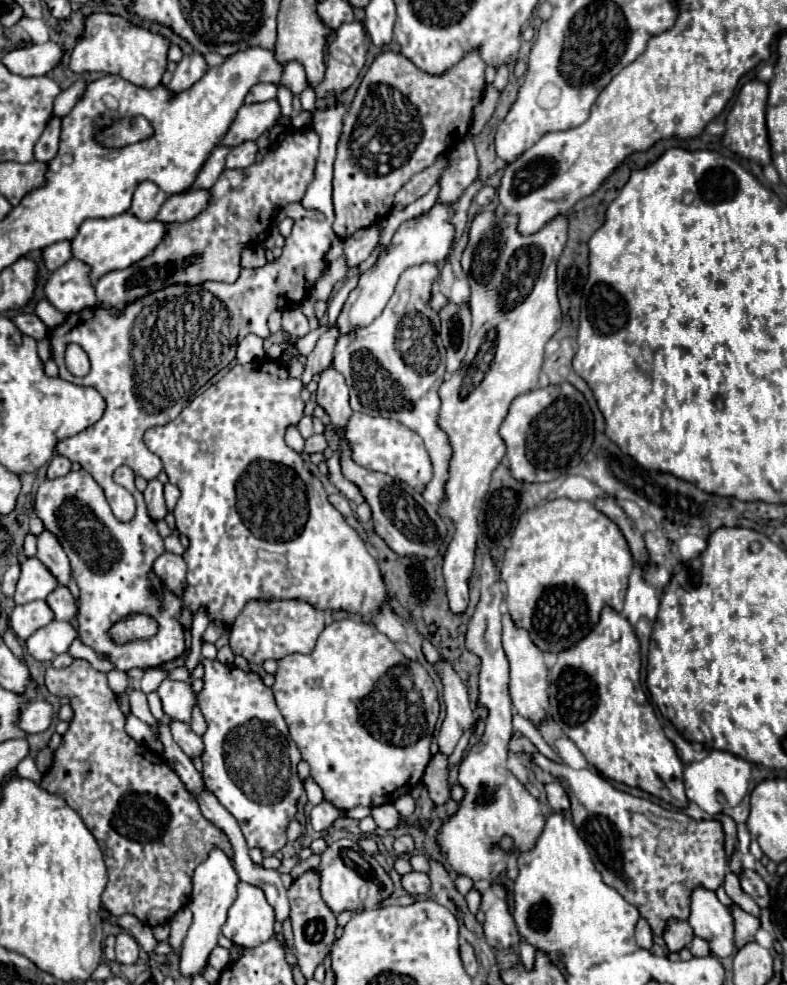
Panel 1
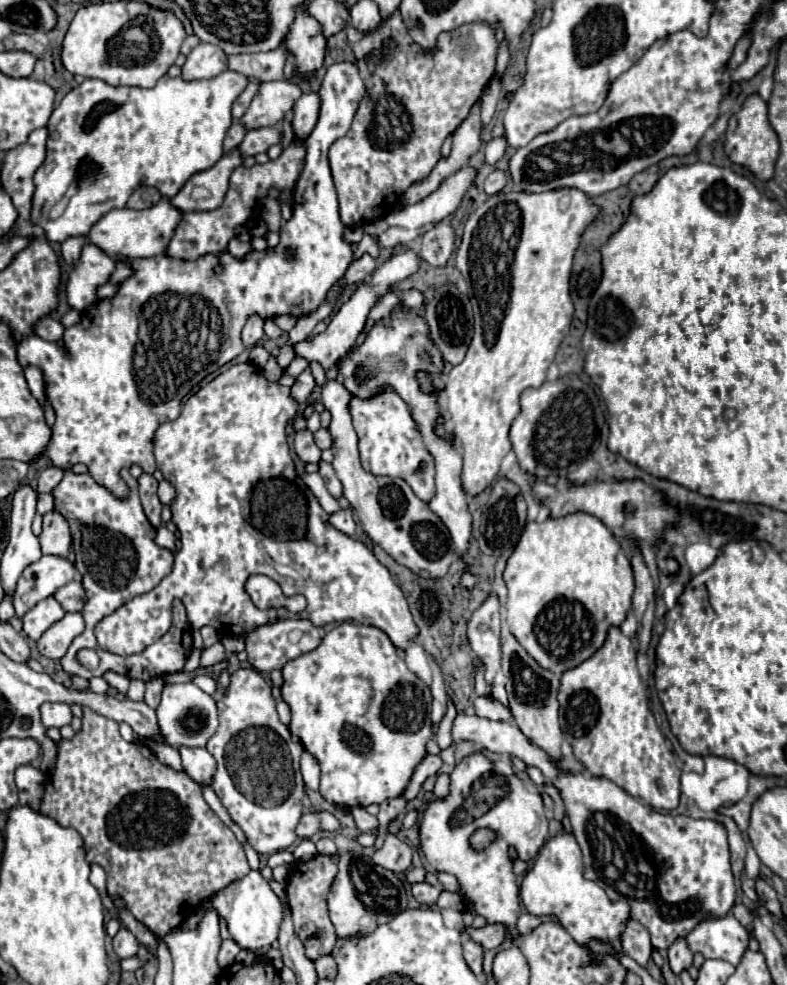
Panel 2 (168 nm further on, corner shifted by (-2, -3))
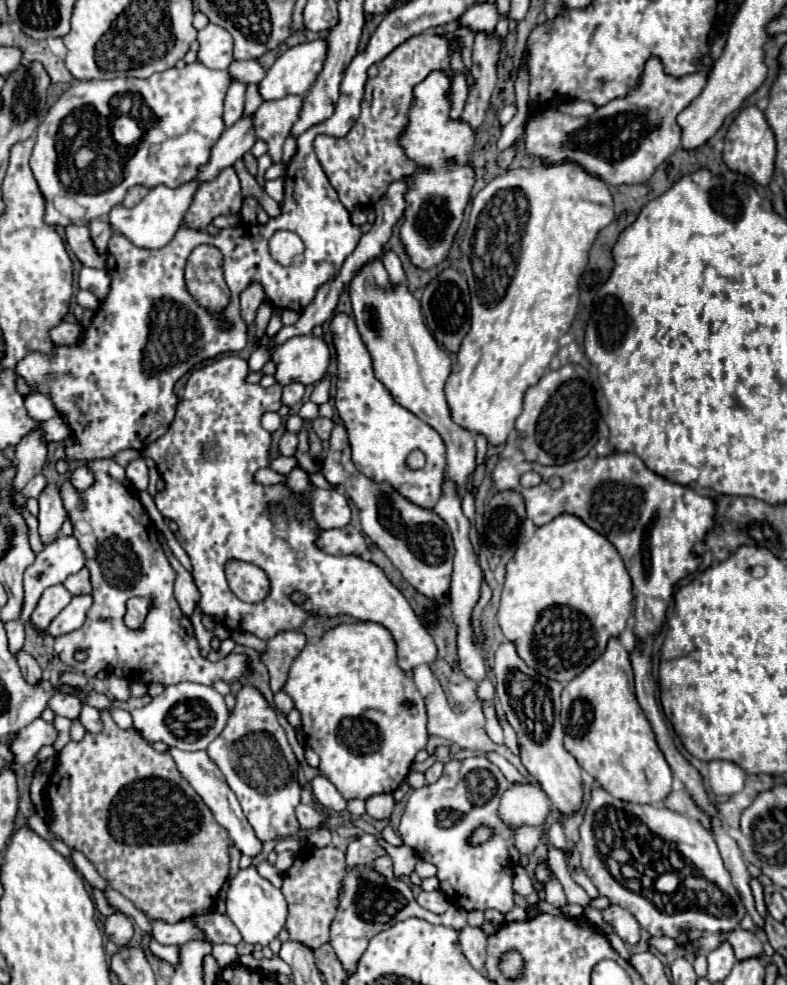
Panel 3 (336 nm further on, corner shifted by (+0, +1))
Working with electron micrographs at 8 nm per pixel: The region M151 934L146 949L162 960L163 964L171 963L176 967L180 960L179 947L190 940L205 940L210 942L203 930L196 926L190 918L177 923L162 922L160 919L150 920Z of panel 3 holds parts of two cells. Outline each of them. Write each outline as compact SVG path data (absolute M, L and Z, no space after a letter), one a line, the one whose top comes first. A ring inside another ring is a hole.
M190 918L177 923L162 922L160 919L150 920L151 934L149 939L158 941L160 945L176 945L180 947L190 940L205 940L210 942L203 930L196 926Z
M149 939L151 945L146 945L146 949L151 950L153 955L162 960L163 964L171 963L171 968L176 967L180 960L179 947L176 945L160 945L158 941Z

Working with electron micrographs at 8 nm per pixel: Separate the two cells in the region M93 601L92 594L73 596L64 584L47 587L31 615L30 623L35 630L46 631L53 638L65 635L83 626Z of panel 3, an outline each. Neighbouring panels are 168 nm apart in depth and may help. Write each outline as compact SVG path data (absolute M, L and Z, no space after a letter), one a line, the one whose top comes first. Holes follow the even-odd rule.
M64 584L47 587L37 603L37 608L31 615L31 625L35 627L35 630L46 631L51 625L51 621L71 603L71 600L73 600L73 595Z
M92 594L73 596L71 603L51 621L46 634L54 638L81 628L90 607L93 606L93 601Z

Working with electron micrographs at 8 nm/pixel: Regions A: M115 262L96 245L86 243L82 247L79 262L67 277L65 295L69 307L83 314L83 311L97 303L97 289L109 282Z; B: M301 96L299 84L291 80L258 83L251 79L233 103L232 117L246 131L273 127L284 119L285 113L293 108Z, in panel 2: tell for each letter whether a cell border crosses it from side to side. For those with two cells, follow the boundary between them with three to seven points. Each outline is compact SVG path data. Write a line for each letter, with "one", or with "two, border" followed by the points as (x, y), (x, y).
A: one
B: two, border (259, 83), (258, 90), (244, 113), (237, 119)

